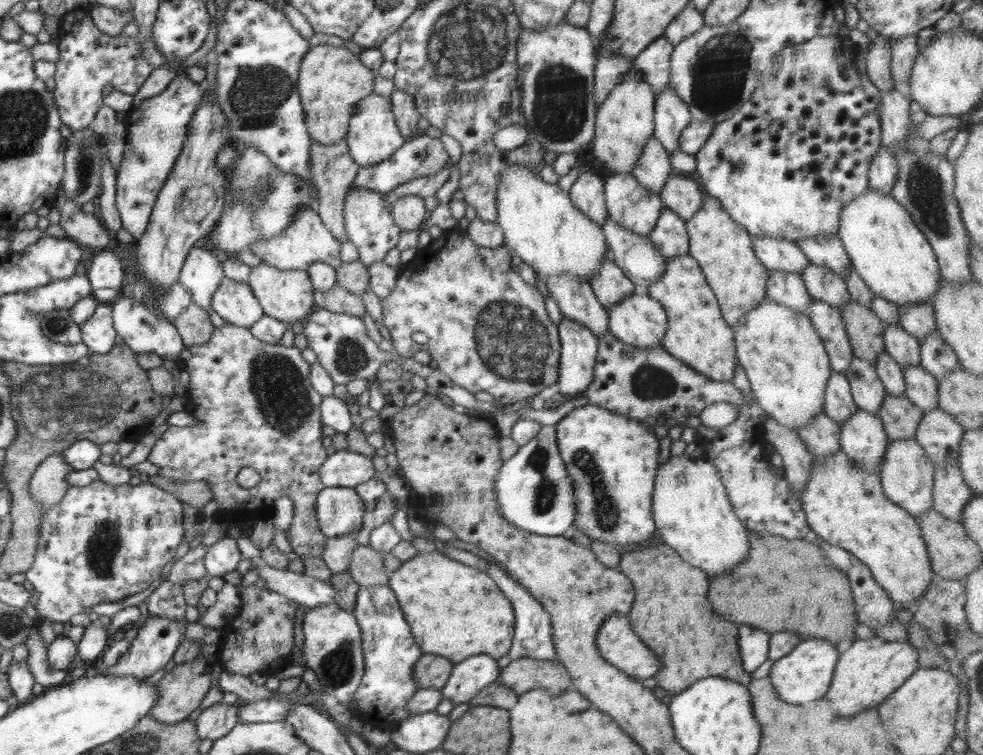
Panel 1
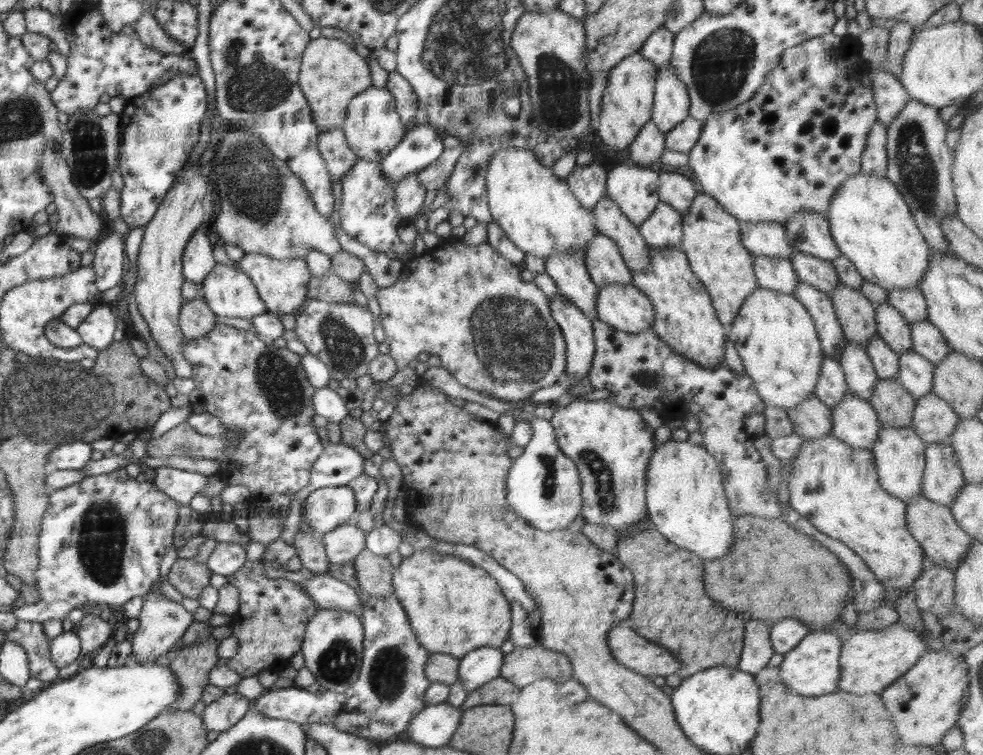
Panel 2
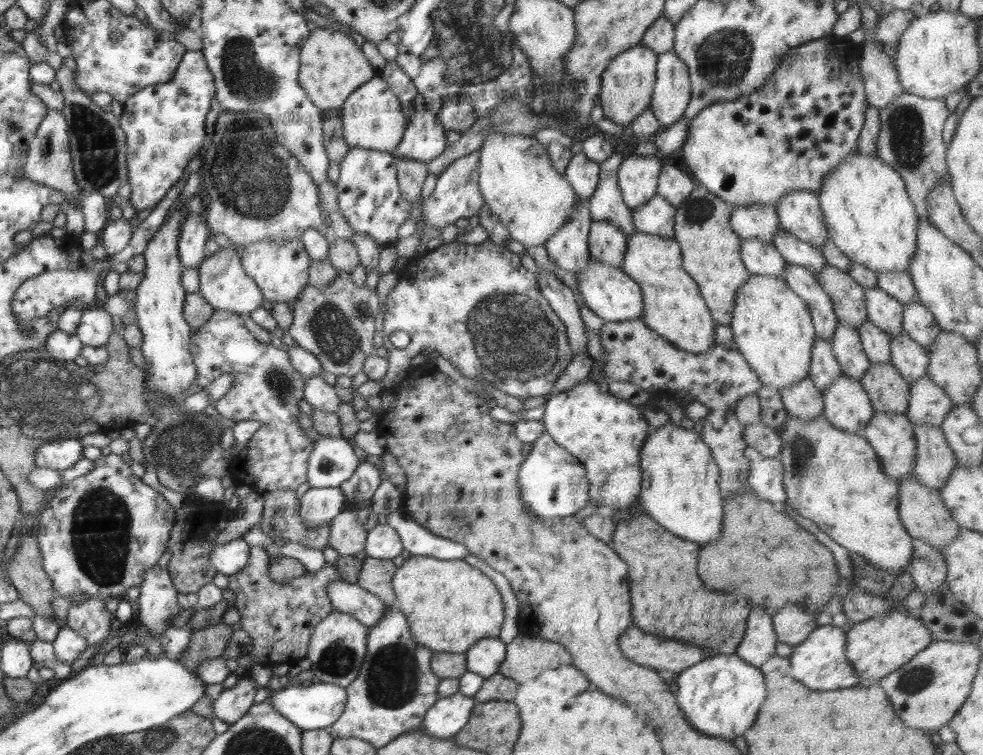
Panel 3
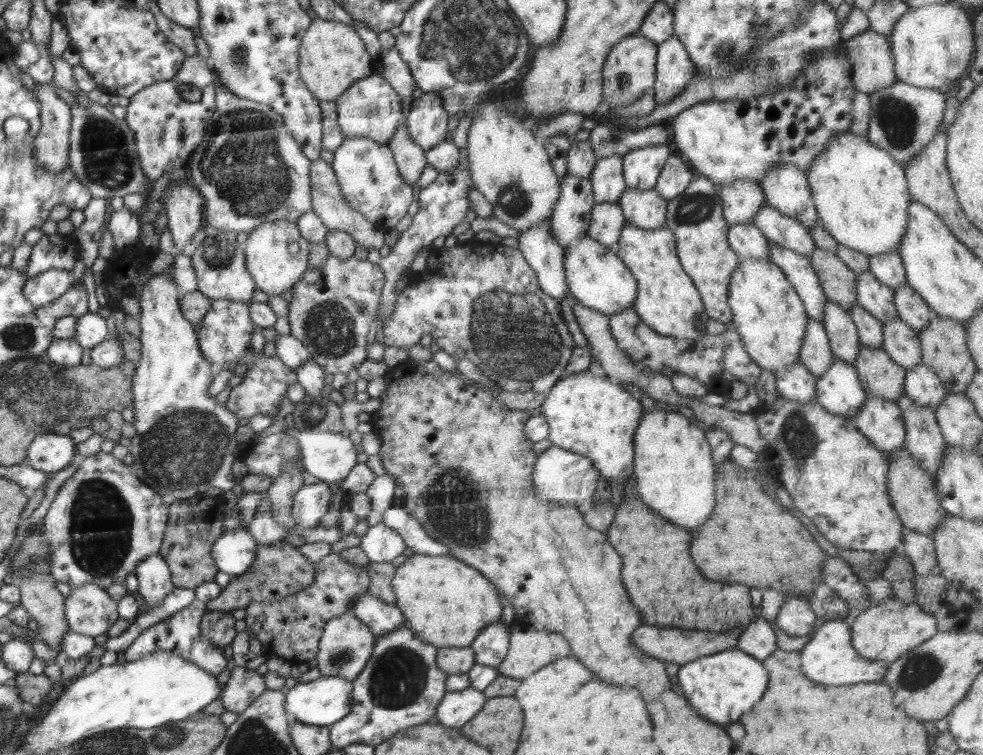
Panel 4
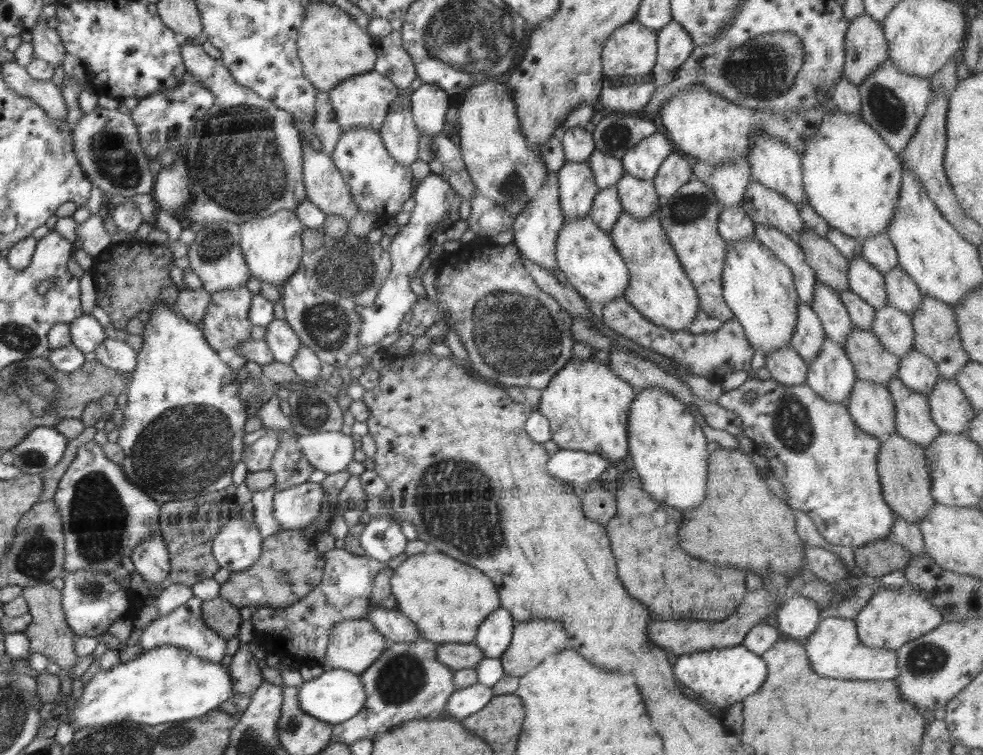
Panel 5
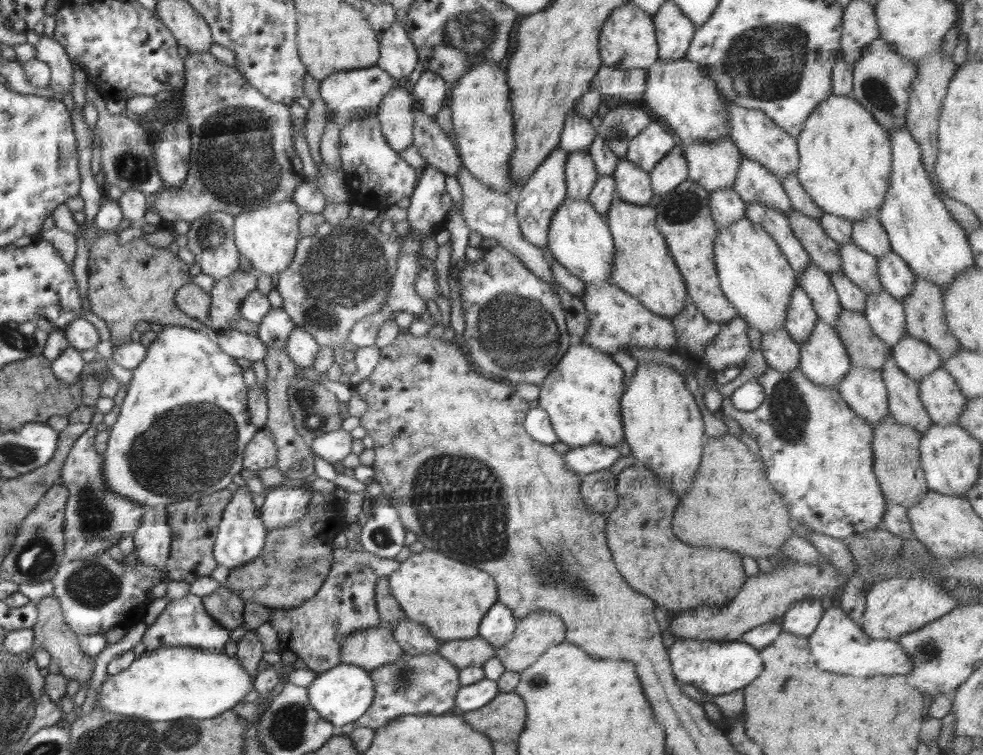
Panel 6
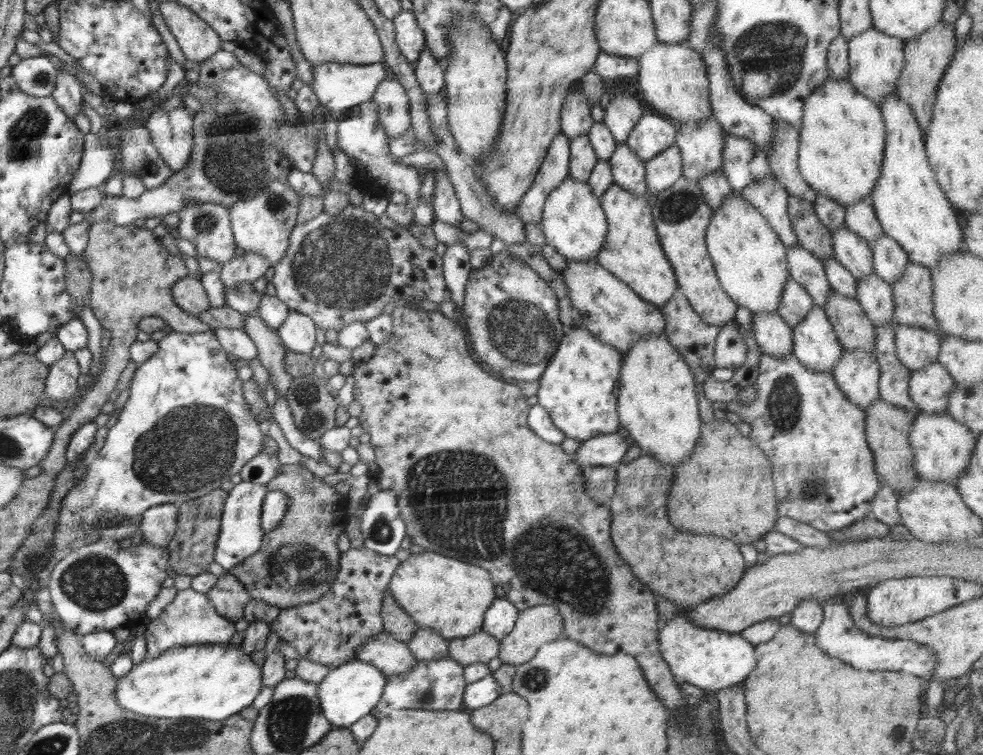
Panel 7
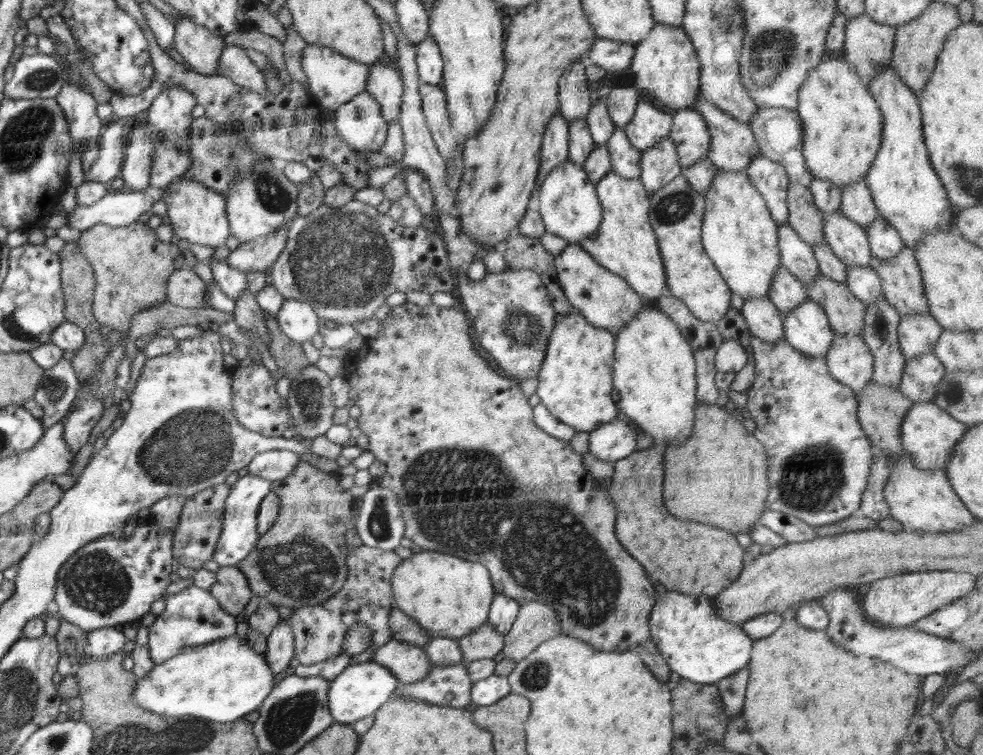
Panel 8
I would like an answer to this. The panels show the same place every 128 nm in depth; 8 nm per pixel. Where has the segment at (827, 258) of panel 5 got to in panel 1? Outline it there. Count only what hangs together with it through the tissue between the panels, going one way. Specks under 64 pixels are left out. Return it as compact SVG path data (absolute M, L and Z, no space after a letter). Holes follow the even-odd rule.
M855 300L843 304L840 312L853 356L875 366L878 355L884 352L882 334L885 324L870 307Z

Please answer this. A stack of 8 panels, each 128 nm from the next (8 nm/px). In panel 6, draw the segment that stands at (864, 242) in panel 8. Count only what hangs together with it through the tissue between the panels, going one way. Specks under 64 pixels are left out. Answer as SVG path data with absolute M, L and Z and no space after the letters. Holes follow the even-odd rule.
M853 241L841 244L842 272L865 293L881 288L878 276L878 259L868 251L856 246Z

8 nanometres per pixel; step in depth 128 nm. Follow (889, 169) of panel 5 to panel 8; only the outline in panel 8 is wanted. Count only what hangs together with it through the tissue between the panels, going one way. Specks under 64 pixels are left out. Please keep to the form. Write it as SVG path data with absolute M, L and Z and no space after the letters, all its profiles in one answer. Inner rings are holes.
M825 51L822 62L813 68L798 91L796 110L803 123L803 155L806 168L813 178L829 180L839 188L851 182L865 178L873 165L876 153L881 145L883 119L882 113L872 95L860 80L851 64L843 54L831 54Z

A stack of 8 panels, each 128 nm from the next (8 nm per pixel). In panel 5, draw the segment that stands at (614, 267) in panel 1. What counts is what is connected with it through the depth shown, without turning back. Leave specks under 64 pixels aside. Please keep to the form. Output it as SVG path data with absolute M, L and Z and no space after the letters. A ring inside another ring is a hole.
M614 185L598 191L588 215L596 226L599 226L604 232L610 233L616 219L623 211L616 185Z

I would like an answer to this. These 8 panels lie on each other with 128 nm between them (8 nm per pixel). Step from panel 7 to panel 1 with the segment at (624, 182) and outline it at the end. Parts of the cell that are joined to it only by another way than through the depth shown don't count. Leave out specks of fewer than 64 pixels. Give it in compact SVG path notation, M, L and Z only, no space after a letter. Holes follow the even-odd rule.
M666 207L661 210L656 226L649 237L665 259L689 254L686 221Z

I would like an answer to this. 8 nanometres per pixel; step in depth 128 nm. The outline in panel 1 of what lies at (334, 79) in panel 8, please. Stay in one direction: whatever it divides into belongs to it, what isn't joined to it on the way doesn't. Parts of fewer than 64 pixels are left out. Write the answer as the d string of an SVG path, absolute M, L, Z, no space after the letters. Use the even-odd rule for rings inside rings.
M372 92L357 102L345 138L350 156L360 167L371 167L388 160L406 142L396 126L391 97L380 96Z

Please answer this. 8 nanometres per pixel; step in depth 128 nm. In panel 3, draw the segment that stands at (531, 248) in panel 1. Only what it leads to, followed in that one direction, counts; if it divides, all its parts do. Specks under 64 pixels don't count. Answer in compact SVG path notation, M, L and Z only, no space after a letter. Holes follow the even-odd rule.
M496 132L485 137L478 152L479 185L485 205L509 230L512 240L526 246L545 246L575 213L577 194L552 166L544 145L533 135Z

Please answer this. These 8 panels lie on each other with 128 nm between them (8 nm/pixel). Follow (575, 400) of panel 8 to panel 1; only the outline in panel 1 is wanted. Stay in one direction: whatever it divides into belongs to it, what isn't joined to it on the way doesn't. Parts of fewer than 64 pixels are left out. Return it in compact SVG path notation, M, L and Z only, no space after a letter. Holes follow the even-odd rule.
M587 404L583 407L572 409L564 418L560 419L560 422L555 425L557 432L557 445L559 456L564 461L566 470L570 475L574 487L574 496L576 498L576 516L574 517L573 524L576 526L582 534L586 534L591 540L601 540L606 544L611 544L620 548L622 551L630 551L636 547L641 547L646 544L651 544L650 537L655 531L655 522L652 514L653 494L655 487L655 476L660 465L659 458L659 439L654 434L653 428L651 428L646 422L640 422L635 418L628 418L621 414L614 414L611 410L598 406L596 404Z

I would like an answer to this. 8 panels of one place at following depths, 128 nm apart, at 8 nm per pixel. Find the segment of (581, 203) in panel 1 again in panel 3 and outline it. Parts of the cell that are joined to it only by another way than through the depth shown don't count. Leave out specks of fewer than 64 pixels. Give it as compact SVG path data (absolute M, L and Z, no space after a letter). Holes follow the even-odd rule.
M580 152L570 159L562 175L570 183L579 198L588 200L596 190L600 169L601 163L586 158L584 153Z

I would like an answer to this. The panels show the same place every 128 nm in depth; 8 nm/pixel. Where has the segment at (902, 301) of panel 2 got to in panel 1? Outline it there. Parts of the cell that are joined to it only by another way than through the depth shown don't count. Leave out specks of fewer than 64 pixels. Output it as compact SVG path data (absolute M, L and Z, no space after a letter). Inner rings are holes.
M930 303L900 304L898 323L919 342L936 333L935 308Z

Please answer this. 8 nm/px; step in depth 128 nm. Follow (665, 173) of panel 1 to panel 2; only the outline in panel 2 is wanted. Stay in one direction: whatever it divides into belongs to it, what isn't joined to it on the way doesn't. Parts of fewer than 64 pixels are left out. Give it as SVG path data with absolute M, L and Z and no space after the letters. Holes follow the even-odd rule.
M650 120L642 127L629 147L630 155L626 163L657 168L660 155L665 151L665 134Z

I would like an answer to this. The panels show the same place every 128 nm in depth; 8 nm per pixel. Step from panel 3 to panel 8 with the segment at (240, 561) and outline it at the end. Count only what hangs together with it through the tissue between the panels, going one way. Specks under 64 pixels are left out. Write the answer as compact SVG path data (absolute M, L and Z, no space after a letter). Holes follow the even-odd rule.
M248 474L239 478L231 486L225 500L225 513L220 538L217 540L213 552L213 560L218 562L221 567L237 565L256 546L260 535L257 531L259 506L271 488L272 485L269 480Z

